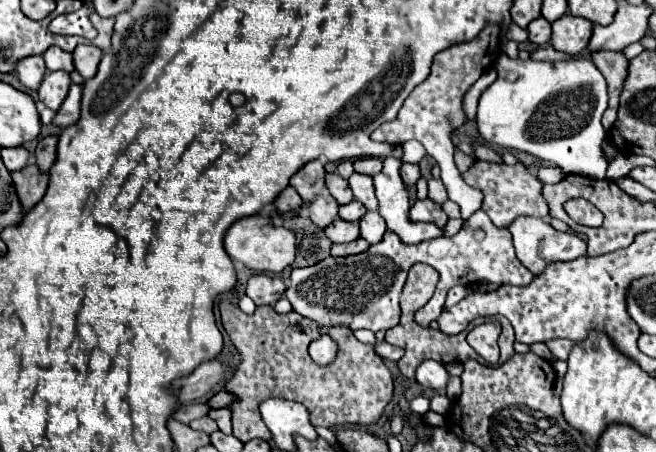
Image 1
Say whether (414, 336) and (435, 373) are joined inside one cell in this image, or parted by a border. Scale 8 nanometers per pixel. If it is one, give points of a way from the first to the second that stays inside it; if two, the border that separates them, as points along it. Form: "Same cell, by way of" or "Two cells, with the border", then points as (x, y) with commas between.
Two cells, with the border (415, 381), (416, 370), (423, 361), (432, 359), (446, 365)

